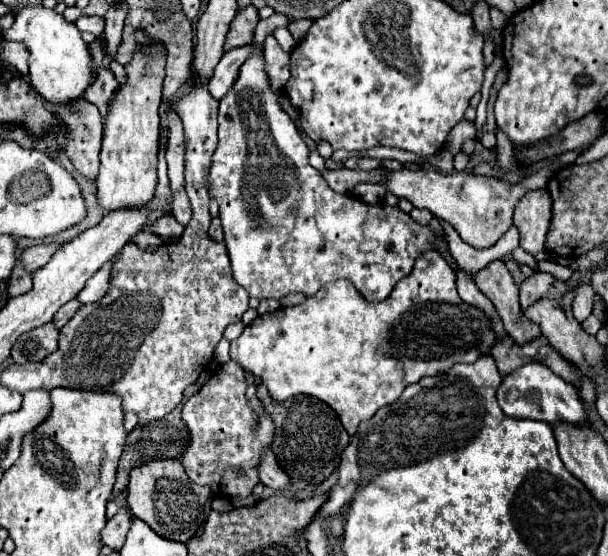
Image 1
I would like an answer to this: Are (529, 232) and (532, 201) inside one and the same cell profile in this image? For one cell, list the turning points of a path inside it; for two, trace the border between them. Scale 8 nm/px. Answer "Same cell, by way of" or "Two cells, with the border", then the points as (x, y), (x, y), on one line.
Same cell, by way of (533, 217)

